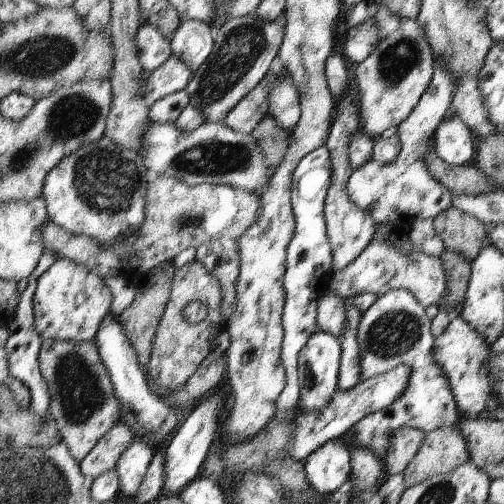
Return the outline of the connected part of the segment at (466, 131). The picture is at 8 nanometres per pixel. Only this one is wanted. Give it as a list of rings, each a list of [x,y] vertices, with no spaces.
[[[460,118],[443,120],[435,130],[436,153],[444,163],[462,166],[475,158],[476,136]]]

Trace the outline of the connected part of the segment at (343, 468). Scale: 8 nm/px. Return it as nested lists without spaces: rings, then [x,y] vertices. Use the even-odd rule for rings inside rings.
[[[346,438],[326,442],[304,462],[305,476],[319,496],[345,488],[351,475],[351,449]]]

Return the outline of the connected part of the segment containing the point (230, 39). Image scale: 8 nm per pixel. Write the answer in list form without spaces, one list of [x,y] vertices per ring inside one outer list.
[[[255,14],[241,17],[229,17],[224,25],[215,31],[215,41],[210,55],[200,65],[191,77],[192,84],[188,84],[189,104],[194,104],[198,110],[202,110],[204,120],[208,122],[222,122],[231,115],[232,108],[240,103],[251,91],[255,91],[258,85],[267,77],[277,62],[279,50],[283,46],[283,38],[286,35],[284,17],[274,22],[259,23]]]

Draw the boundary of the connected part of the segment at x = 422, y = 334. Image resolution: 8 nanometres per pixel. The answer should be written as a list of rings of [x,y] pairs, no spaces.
[[[406,288],[387,291],[366,310],[358,326],[358,346],[362,350],[362,379],[391,371],[400,364],[412,369],[411,383],[414,382],[414,370],[422,362],[428,362],[434,354],[434,342],[430,334],[430,318],[424,314],[416,298]]]

